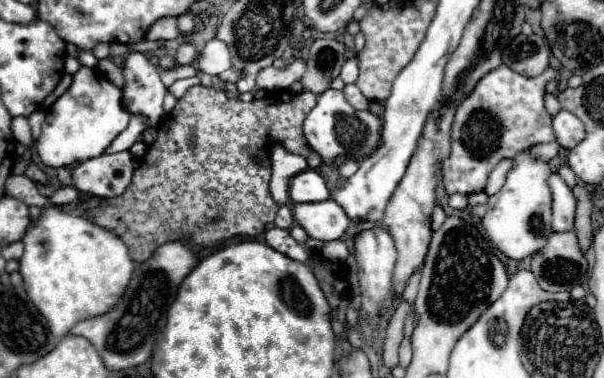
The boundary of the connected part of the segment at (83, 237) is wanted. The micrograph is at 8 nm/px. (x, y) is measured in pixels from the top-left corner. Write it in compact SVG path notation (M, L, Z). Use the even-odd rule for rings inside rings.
M57 206L41 210L41 218L31 224L23 236L25 252L19 260L21 276L29 300L49 322L55 338L63 338L75 322L103 316L123 296L135 262L129 258L125 244L101 230L83 216L73 216Z

